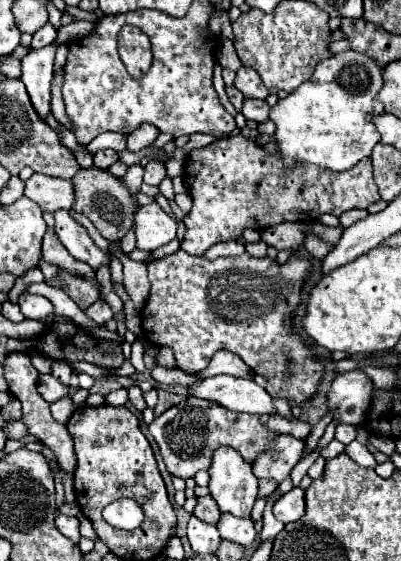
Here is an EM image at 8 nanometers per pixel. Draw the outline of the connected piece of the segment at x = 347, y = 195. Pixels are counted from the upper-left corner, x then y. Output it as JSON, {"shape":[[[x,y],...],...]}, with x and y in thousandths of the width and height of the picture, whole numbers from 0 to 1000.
{"shape":[[[579,241],[524,255],[509,266],[484,266],[464,280],[459,308],[469,340],[479,348],[479,373],[459,387],[464,419],[454,430],[454,447],[474,455],[504,455],[524,437],[549,430],[594,430],[608,408],[668,408],[708,394],[788,394],[803,380],[853,383],[868,373],[913,373],[948,355],[943,333],[928,319],[928,283],[903,283],[888,298],[868,305],[823,305],[803,298],[768,298],[768,305],[698,305],[698,283],[688,276],[663,276],[658,266],[603,241]]]}

